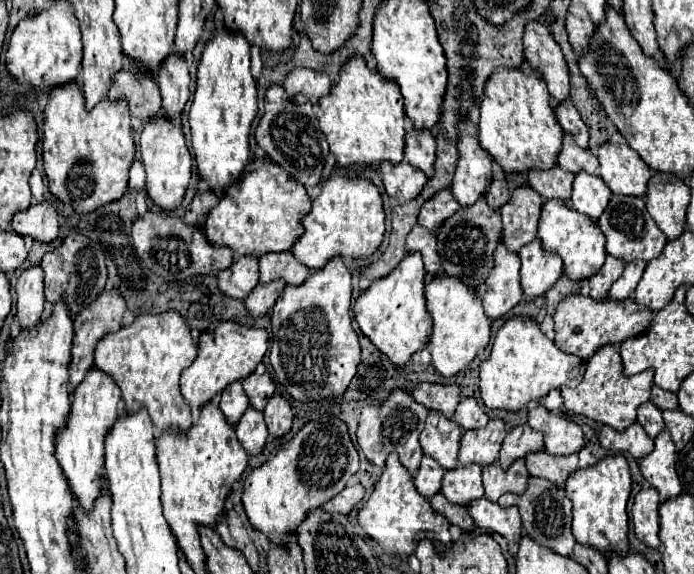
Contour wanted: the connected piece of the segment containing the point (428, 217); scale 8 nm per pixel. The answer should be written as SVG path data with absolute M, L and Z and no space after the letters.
M442 189L430 201L424 203L424 207L418 215L418 223L424 229L430 229L430 233L436 233L440 229L442 221L446 221L446 217L452 217L452 213L456 213L456 209L460 209L460 205L452 197L450 189Z

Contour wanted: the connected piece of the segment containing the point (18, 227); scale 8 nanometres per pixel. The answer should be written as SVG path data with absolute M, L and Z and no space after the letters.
M42 201L32 205L28 211L16 213L10 227L22 237L32 237L40 243L52 243L58 239L58 213L52 203Z

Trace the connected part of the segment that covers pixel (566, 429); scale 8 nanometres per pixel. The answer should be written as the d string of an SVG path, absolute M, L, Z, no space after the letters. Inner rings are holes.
M542 405L528 409L528 425L544 435L546 453L550 455L570 455L584 447L582 429L570 417L550 413Z

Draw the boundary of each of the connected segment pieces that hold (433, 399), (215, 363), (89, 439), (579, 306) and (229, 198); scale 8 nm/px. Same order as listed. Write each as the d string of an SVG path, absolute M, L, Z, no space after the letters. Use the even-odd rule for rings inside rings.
M420 383L412 391L414 401L422 403L430 411L440 411L444 417L452 419L456 405L460 403L458 385L436 385L436 383Z
M234 321L212 323L200 337L198 355L194 363L180 377L180 389L182 389L184 401L190 405L190 409L202 409L218 393L222 393L230 383L240 381L250 373L254 373L258 363L264 359L266 349L268 349L268 333L264 329L244 327Z
M90 369L84 381L74 391L72 409L68 415L68 425L56 437L56 457L60 461L62 473L68 479L72 495L78 499L84 513L94 507L94 501L102 491L102 469L104 469L104 439L110 433L114 421L118 419L118 385L98 369Z
M570 295L558 305L554 313L554 325L556 325L554 343L558 343L558 349L562 349L564 353L582 357L586 361L596 353L598 347L618 345L628 337L642 335L650 327L650 323L652 323L652 311L642 305L636 305L632 299L594 301L592 297Z
M254 159L208 213L206 239L212 245L228 245L238 255L262 257L266 253L292 251L294 241L302 235L302 217L310 211L310 205L312 201L304 185L272 161Z

